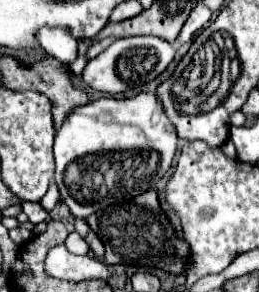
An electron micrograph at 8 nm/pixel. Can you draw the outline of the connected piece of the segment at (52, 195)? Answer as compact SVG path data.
M51 183L49 185L49 191L45 193L45 197L41 199L41 205L43 205L43 209L47 209L47 211L51 211L55 205L57 205L57 201L61 199L61 195L59 195L59 189L57 189L57 185L55 183Z

